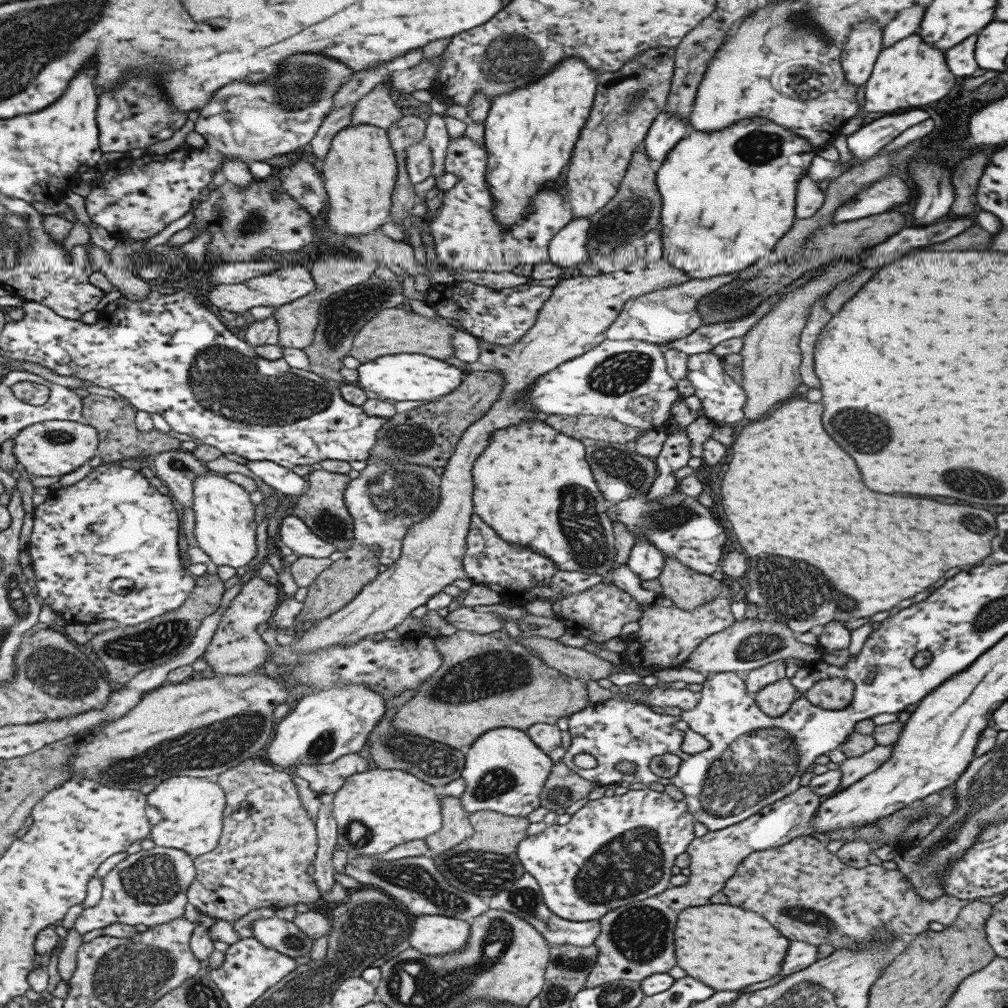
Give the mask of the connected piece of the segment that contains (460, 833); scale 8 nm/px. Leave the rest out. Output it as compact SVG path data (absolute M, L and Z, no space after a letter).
M443 797L440 802L441 826L424 838L431 856L440 855L473 834L469 814L461 806L459 798Z

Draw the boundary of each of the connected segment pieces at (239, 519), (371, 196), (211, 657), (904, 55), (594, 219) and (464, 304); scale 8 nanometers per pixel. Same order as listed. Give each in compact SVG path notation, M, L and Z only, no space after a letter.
M214 472L193 479L193 538L215 566L245 569L257 556L255 508L245 488Z
M368 124L349 125L333 136L323 158L321 178L328 198L325 226L335 236L364 235L376 232L389 221L390 196L398 170L385 130Z
M253 575L241 584L239 592L224 608L223 616L203 652L203 658L208 664L207 673L247 674L258 670L259 665L267 658L267 651L265 651L265 643L255 632L256 626L269 622L278 605L278 593L276 585L268 584L265 580L257 578L257 575Z
M911 34L880 50L873 70L864 83L863 108L860 113L854 114L843 123L839 129L839 135L849 136L856 132L868 112L882 112L884 115L897 114L937 102L948 94L949 90L957 89L959 81L960 78L947 69L941 50L935 50L929 44L923 44L923 40L917 34Z
M643 144L632 152L629 164L621 177L616 193L607 201L603 208L594 212L588 219L588 244L586 249L593 254L594 250L608 255L614 248L623 243L630 243L641 238L646 232L658 230L660 220L661 199L656 187L655 166L643 150Z
M447 282L433 284L426 290L424 303L441 318L457 320L459 329L474 336L476 342L494 346L515 344L533 326L539 309L550 297L552 287L523 284L515 287L491 290L471 282Z

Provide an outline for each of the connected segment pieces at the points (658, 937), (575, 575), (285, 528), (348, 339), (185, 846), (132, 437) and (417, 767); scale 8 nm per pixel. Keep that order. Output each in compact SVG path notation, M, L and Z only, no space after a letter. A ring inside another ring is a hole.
M807 785L800 786L797 790L788 793L787 796L760 808L755 814L748 816L741 822L721 830L707 831L700 838L695 837L685 849L685 852L690 856L690 863L688 864L690 874L688 881L683 886L669 886L663 892L654 894L649 898L637 900L637 902L631 902L625 906L618 906L606 912L598 920L600 931L593 942L598 948L598 955L595 965L583 982L583 989L595 988L595 986L600 986L603 982L611 982L611 980L631 980L631 982L640 983L641 980L650 975L667 973L669 968L676 966L673 929L677 914L684 908L709 903L709 897L723 888L723 883L735 872L737 865L750 852L781 846L796 836L809 835L812 816L822 799L818 794L813 794Z
M471 514L469 532L465 535L465 552L461 565L468 580L479 586L486 586L497 592L506 605L522 606L531 600L557 601L570 594L579 594L603 580L602 575L583 574L575 571L562 571L547 558L531 552L529 548L503 542L481 518Z
M291 513L282 518L277 531L278 544L291 549L295 555L327 559L335 551L334 546L313 536L308 527Z
M373 275L361 284L329 294L318 304L318 323L311 344L302 348L310 364L309 371L334 384L340 381L346 384L338 370L343 367L341 359L348 355L354 334L380 310L405 305L406 300L401 283L395 279L379 280Z
M174 776L158 782L146 794L146 804L163 812L162 819L150 827L149 836L155 847L182 850L196 857L215 848L222 827L225 797L216 782L205 778Z
M83 393L83 422L97 430L97 452L103 463L118 463L126 458L137 458L149 454L159 454L163 451L181 450L179 444L181 441L167 434L167 432L158 432L154 430L148 433L140 433L135 429L133 423L136 409L123 398L112 398L92 393Z
M395 708L386 709L383 716L379 718L379 722L373 726L371 732L369 732L369 735L367 736L365 746L369 745L368 751L369 756L371 756L371 767L379 770L403 770L406 773L420 778L423 782L427 782L427 784L430 784L431 786L447 784L448 782L451 782L451 780L455 780L455 778L459 777L465 762L464 750L451 748L439 742L428 741L422 736L415 736L408 732L399 732L395 730L391 724L391 718L393 718L395 712Z

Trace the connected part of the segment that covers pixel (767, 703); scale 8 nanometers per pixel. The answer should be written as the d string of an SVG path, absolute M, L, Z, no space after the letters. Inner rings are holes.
M787 677L762 686L753 694L754 704L769 717L781 716L798 697L798 692Z

